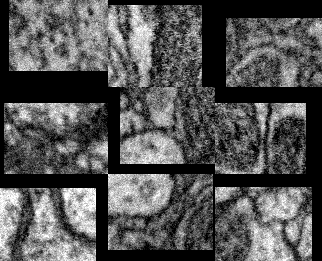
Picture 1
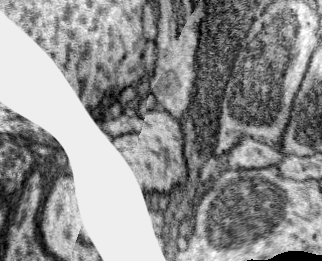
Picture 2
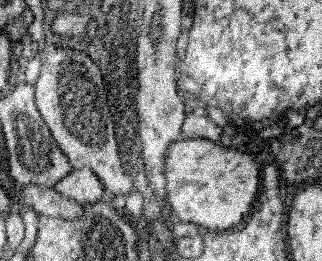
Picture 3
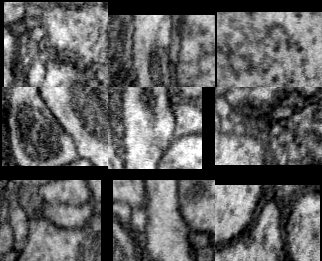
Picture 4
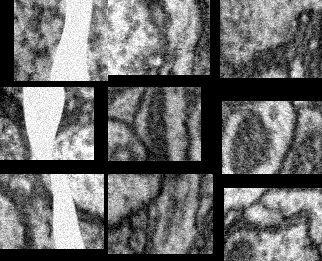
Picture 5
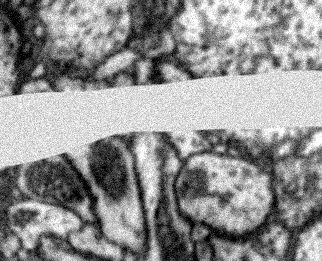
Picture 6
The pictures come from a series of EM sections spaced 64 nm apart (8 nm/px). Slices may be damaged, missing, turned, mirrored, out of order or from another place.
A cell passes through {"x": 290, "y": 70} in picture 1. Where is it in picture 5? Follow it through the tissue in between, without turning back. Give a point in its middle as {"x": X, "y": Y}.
{"x": 256, "y": 136}

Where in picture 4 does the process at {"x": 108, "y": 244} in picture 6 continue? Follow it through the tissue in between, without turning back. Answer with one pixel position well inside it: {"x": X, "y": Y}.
{"x": 72, "y": 218}

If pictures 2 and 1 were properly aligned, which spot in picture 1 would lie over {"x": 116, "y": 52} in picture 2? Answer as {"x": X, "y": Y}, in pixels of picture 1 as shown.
{"x": 104, "y": 41}

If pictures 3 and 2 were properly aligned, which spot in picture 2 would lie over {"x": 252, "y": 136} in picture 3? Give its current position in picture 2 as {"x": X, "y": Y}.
{"x": 53, "y": 154}

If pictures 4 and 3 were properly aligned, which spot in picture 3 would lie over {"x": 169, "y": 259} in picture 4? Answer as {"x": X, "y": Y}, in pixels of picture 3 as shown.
{"x": 163, "y": 248}

